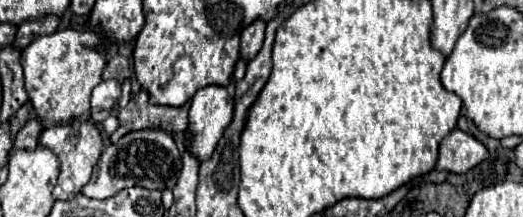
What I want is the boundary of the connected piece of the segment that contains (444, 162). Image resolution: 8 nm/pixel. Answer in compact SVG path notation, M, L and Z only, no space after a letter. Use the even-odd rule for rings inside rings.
M453 129L439 145L437 169L451 173L467 173L487 157L489 157L487 147L479 143L471 133Z

